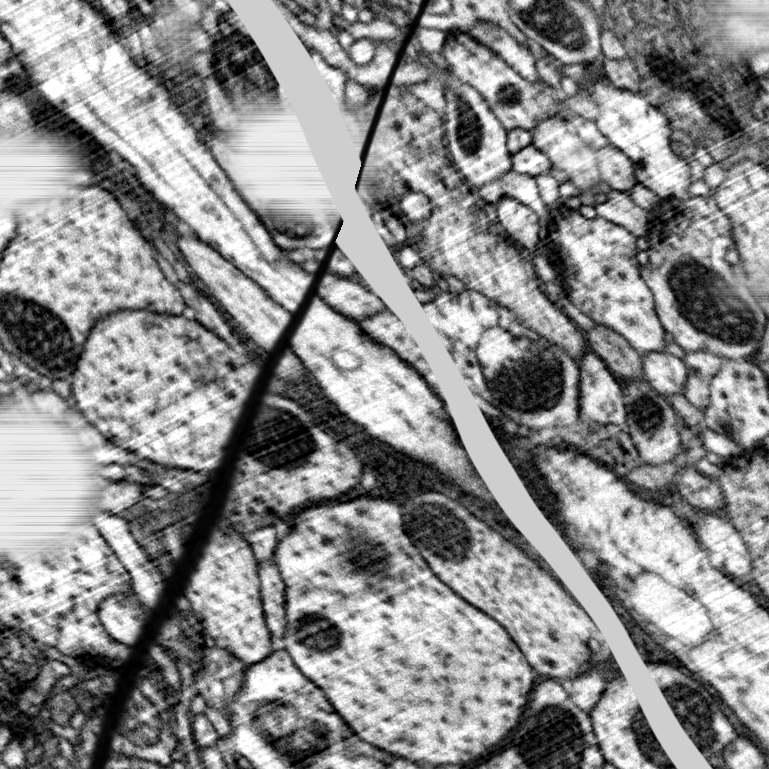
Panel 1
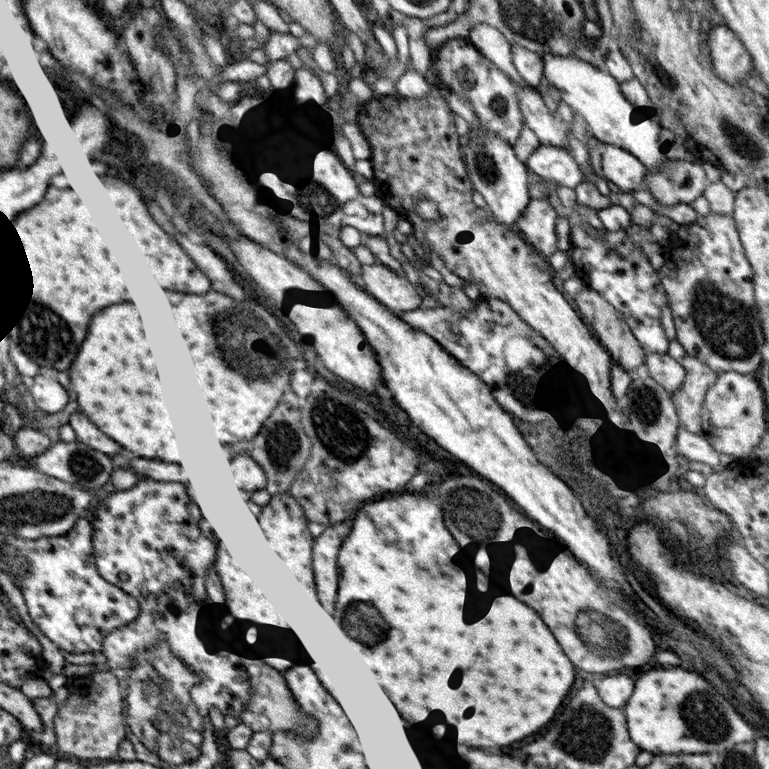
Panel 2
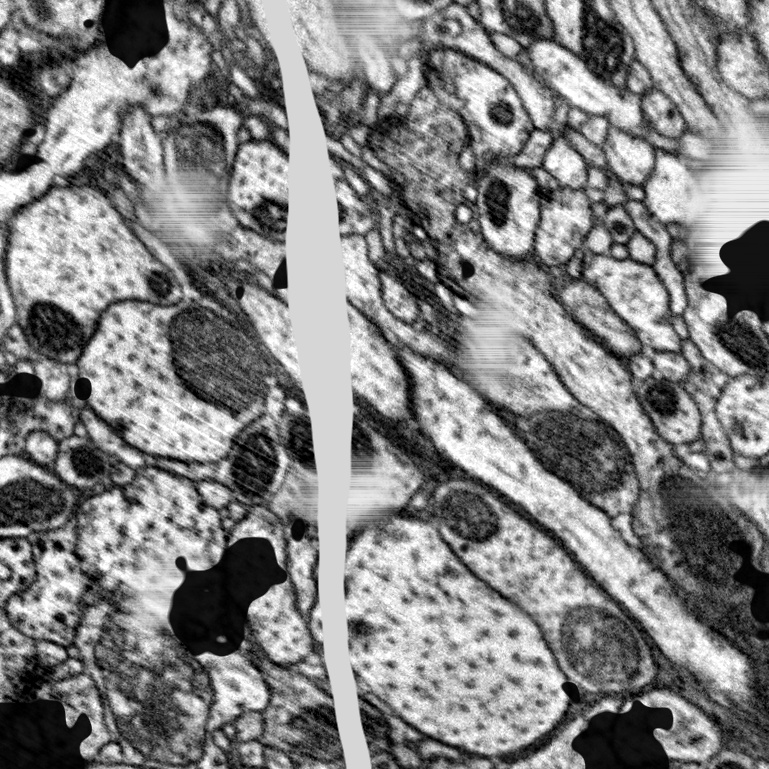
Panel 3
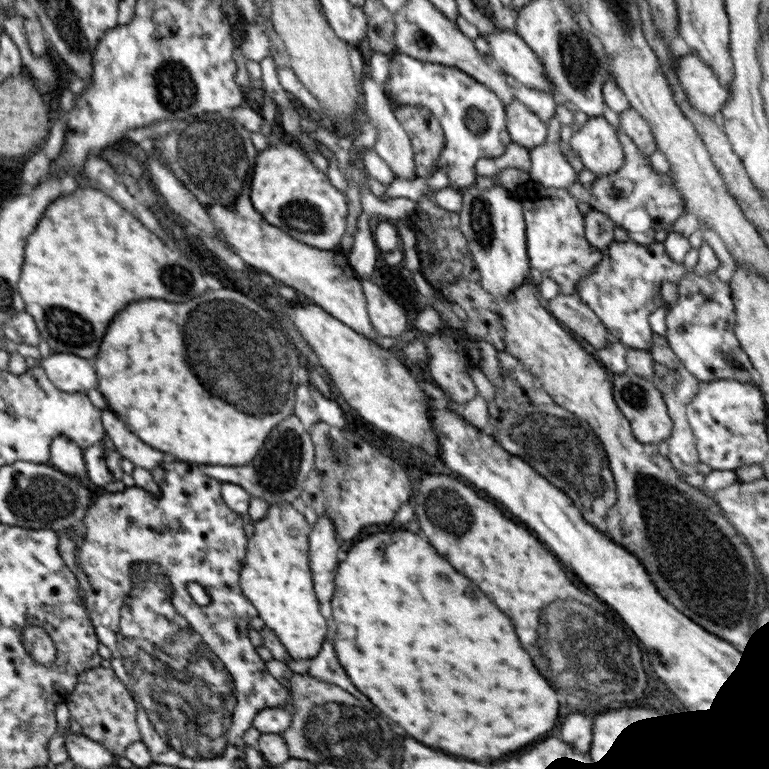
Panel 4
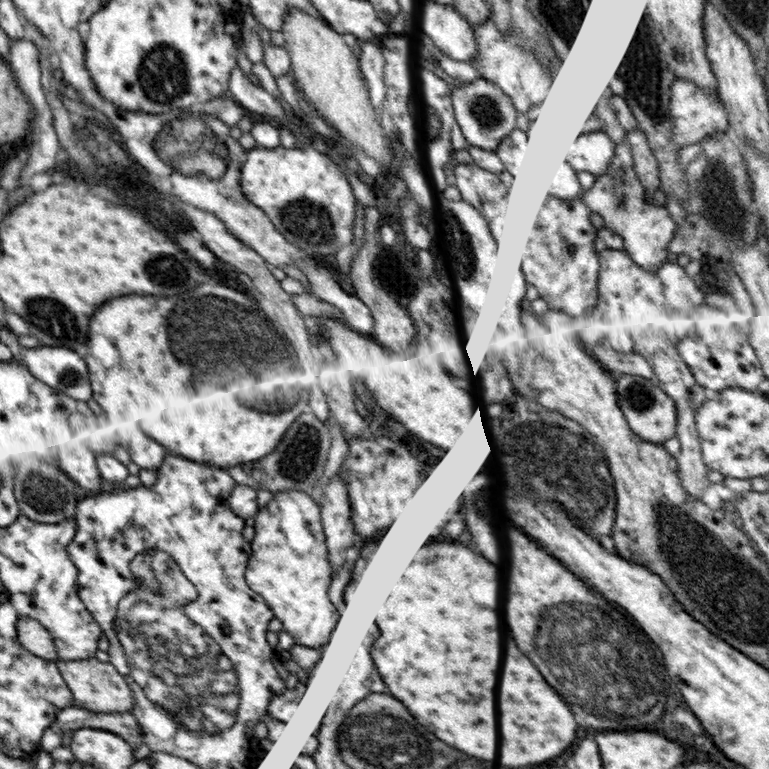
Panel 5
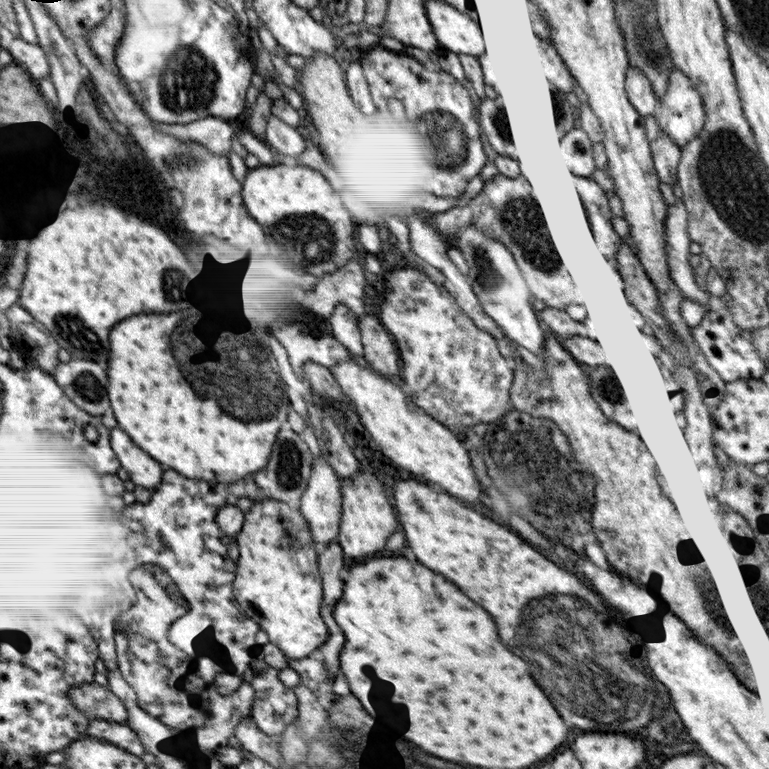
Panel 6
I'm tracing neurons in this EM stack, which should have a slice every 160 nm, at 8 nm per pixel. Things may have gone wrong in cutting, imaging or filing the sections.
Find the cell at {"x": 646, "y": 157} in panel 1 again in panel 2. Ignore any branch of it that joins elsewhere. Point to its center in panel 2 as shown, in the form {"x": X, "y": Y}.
{"x": 598, "y": 97}

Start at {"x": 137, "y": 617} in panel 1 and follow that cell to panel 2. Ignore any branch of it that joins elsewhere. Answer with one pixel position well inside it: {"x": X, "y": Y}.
{"x": 172, "y": 663}

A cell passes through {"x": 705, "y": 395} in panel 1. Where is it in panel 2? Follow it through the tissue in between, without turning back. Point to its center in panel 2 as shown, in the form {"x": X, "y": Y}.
{"x": 698, "y": 380}

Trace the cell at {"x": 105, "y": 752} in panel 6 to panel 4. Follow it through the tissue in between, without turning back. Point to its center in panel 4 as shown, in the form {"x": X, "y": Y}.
{"x": 86, "y": 754}

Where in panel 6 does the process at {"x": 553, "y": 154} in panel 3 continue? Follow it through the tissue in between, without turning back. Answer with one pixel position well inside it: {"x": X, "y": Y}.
{"x": 575, "y": 152}

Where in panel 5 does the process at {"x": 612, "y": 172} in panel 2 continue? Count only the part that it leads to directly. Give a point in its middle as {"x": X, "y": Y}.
{"x": 591, "y": 152}

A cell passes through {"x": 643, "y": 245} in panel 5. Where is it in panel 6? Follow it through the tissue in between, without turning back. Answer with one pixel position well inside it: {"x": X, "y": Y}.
{"x": 677, "y": 237}

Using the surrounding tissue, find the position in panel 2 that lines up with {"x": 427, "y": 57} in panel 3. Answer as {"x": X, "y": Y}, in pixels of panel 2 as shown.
{"x": 422, "y": 52}

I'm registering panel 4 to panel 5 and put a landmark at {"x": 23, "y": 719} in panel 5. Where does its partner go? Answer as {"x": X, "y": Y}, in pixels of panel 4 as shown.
{"x": 32, "y": 731}

